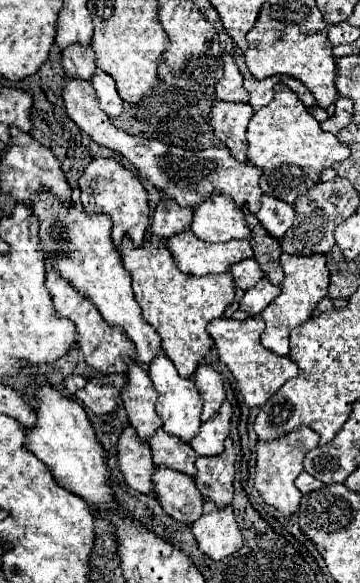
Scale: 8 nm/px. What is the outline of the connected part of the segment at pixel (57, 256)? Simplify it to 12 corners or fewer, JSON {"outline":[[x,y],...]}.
{"outline":[[32,199],[46,267],[124,327],[136,363],[160,355],[106,215]]}

